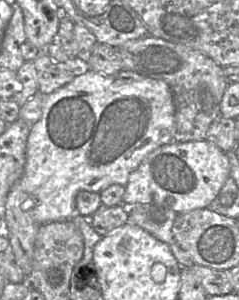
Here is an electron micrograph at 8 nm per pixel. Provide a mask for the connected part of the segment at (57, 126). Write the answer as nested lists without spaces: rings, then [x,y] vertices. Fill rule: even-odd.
[[[88,70],[82,75],[77,75],[74,79],[55,90],[51,94],[44,96],[44,105],[42,116],[39,121],[31,127],[26,146],[26,162],[23,175],[19,179],[22,190],[28,193],[34,203],[33,218],[40,225],[63,222],[71,220],[80,215],[76,212],[76,196],[81,191],[101,193],[111,185],[118,184],[125,186],[128,183],[130,175],[138,168],[143,159],[156,148],[169,144],[173,141],[173,129],[175,124],[175,106],[172,91],[169,85],[161,80],[140,75],[134,71],[121,70],[114,75],[106,75]]]

